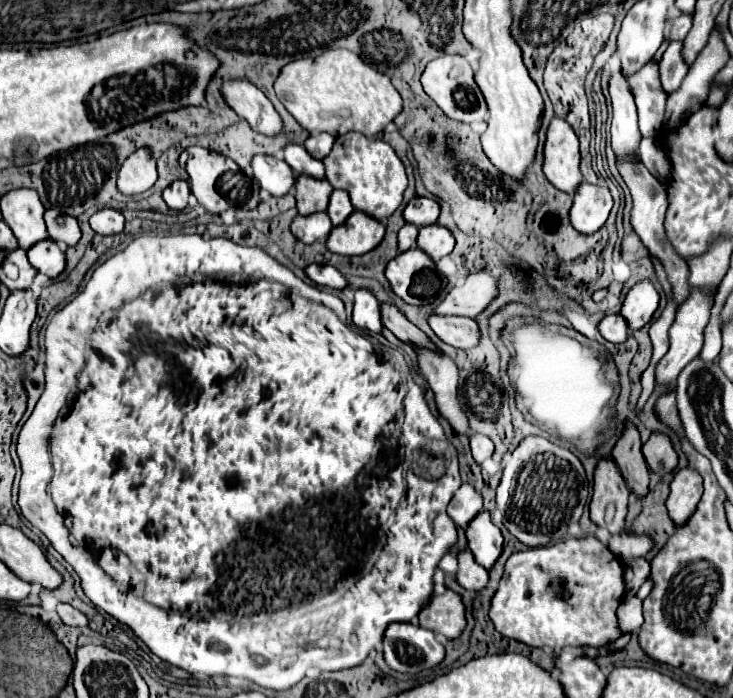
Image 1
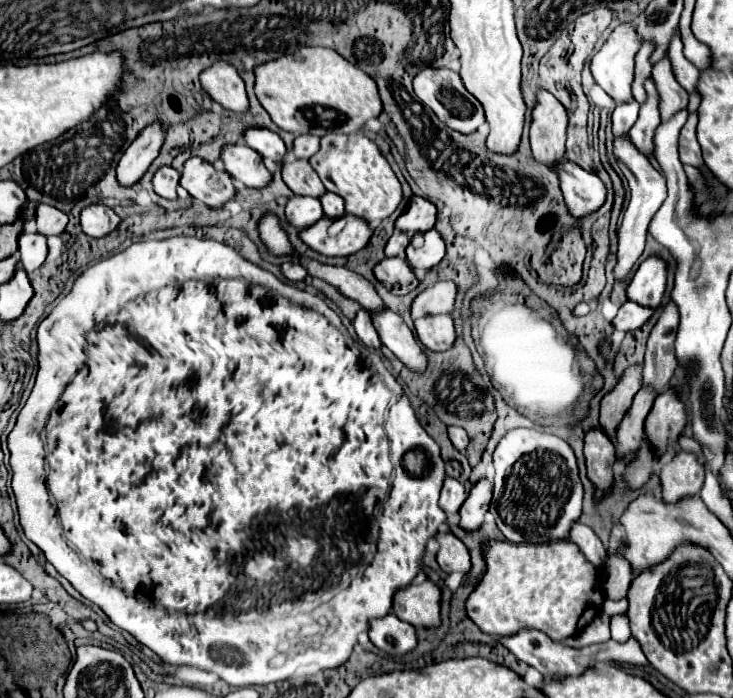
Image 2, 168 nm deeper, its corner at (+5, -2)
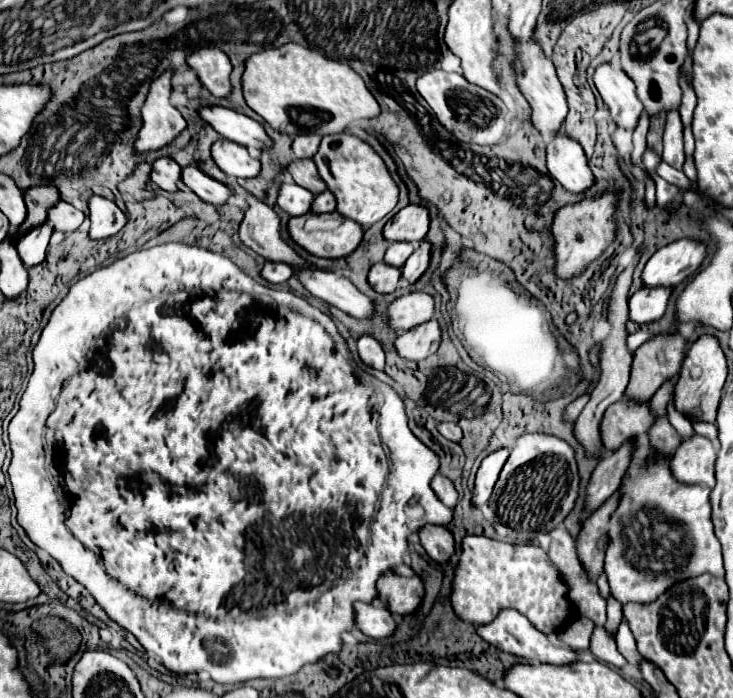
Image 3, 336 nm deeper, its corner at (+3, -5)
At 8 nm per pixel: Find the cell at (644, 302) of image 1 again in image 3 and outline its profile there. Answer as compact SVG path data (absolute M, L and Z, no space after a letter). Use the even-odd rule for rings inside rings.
M677 240L659 248L641 274L645 288L673 288L699 268L705 246L693 240Z

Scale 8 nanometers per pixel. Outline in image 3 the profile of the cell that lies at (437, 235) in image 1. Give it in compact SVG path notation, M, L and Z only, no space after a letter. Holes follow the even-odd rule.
M421 240L415 252L409 256L409 260L403 266L403 278L415 284L427 272L429 262L431 262L431 244L427 240Z

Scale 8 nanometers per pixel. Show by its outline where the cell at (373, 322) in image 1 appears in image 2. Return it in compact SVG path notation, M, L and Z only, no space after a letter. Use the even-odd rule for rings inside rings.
M361 309L361 311L357 313L353 325L355 325L357 337L363 341L365 347L371 347L371 349L379 349L379 347L381 347L379 335L375 333L375 327L373 327L373 323L371 323L371 315L369 315L365 309Z

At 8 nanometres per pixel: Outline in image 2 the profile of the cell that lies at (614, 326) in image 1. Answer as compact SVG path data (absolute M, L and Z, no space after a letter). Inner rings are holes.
M627 301L619 309L617 317L613 319L613 327L619 331L635 331L641 325L645 325L651 315L653 315L653 309L647 309L635 301Z

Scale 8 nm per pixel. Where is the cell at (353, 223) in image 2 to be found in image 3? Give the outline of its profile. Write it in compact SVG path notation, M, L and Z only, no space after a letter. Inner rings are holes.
M339 212L333 214L305 214L289 220L291 238L313 256L321 258L343 258L349 256L363 240L363 228L343 218ZM337 220L335 228L323 230L319 224Z

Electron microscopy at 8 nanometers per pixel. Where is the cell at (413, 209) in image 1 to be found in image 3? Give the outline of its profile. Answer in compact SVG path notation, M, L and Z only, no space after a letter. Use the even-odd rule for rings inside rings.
M409 204L399 210L383 228L389 242L419 242L429 232L429 210L421 204Z

